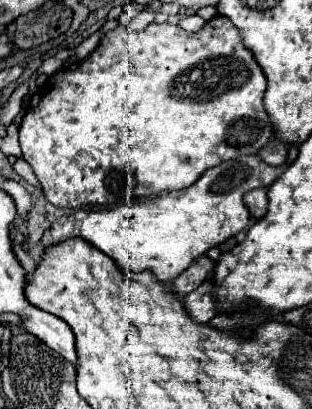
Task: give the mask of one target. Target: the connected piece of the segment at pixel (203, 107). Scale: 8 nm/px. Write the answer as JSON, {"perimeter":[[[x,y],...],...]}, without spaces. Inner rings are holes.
{"perimeter":[[[213,17],[211,21],[219,23],[207,23],[203,29],[195,33],[183,31],[179,25],[173,23],[151,23],[143,31],[129,31],[125,25],[117,25],[113,31],[107,31],[99,47],[85,59],[75,61],[63,69],[59,69],[55,75],[51,75],[31,97],[29,109],[23,117],[23,123],[19,127],[19,145],[23,151],[23,159],[31,165],[35,171],[45,197],[61,209],[77,209],[83,205],[99,205],[99,207],[109,207],[109,205],[125,205],[135,197],[149,197],[157,195],[163,191],[175,191],[175,189],[185,189],[193,185],[207,169],[233,159],[237,155],[255,155],[267,141],[273,139],[273,127],[269,123],[269,115],[263,107],[263,95],[265,95],[265,75],[261,73],[261,67],[255,63],[253,55],[249,49],[243,47],[241,37],[237,27],[229,23],[225,17]]]}

